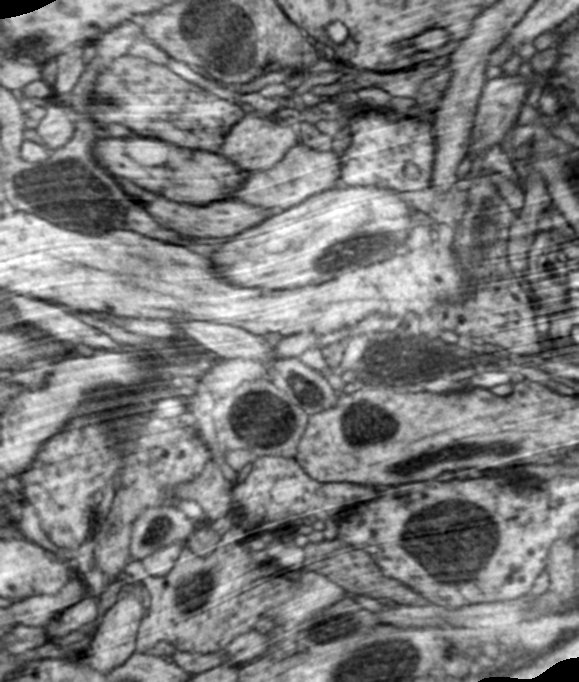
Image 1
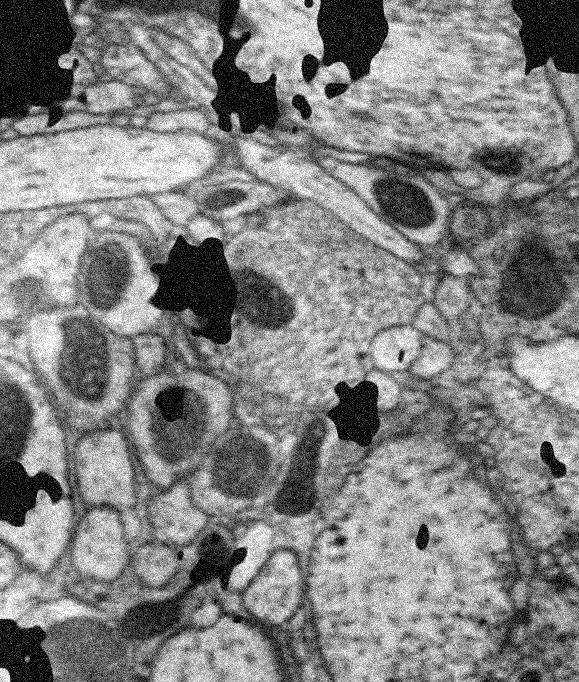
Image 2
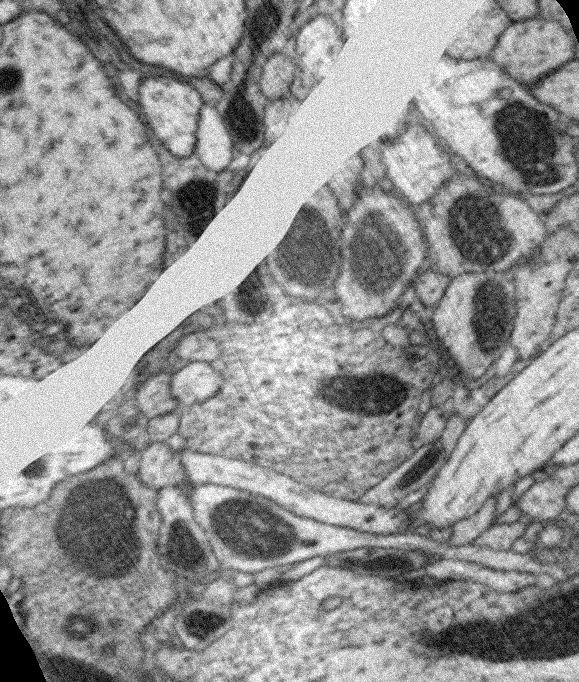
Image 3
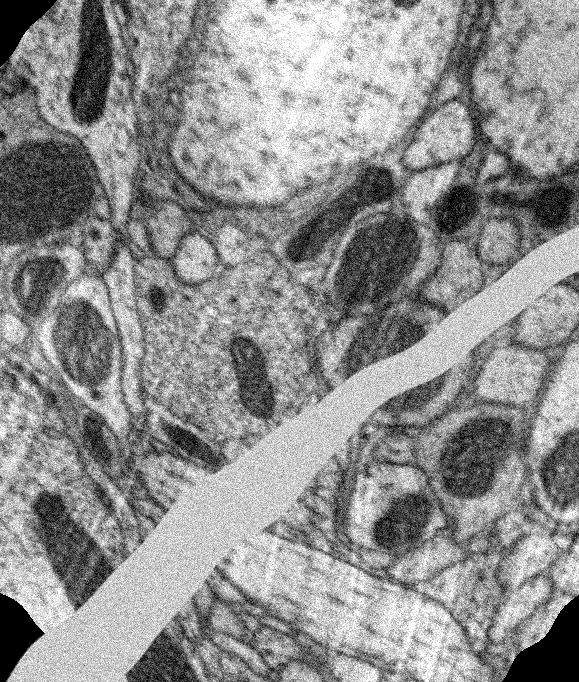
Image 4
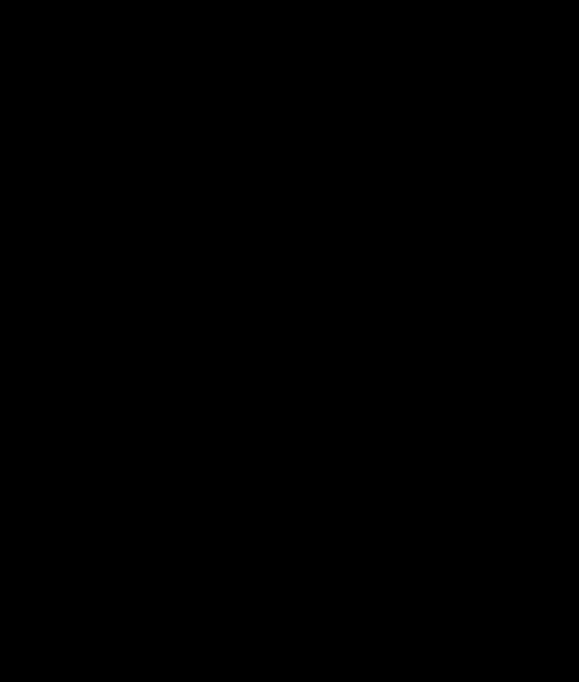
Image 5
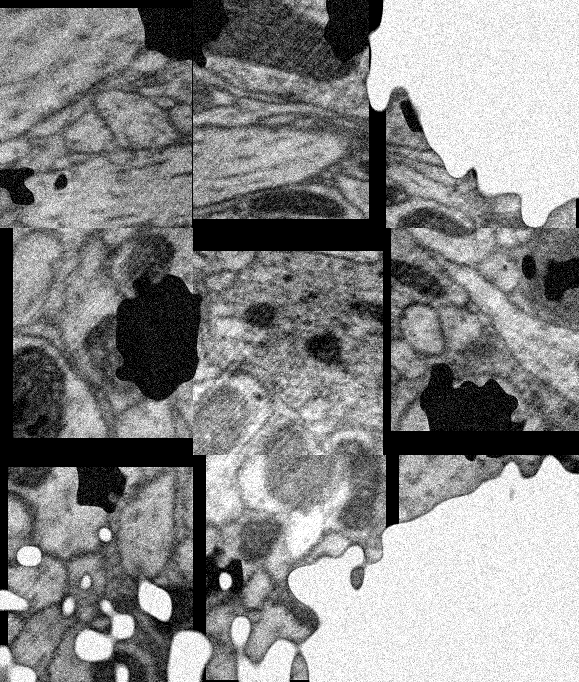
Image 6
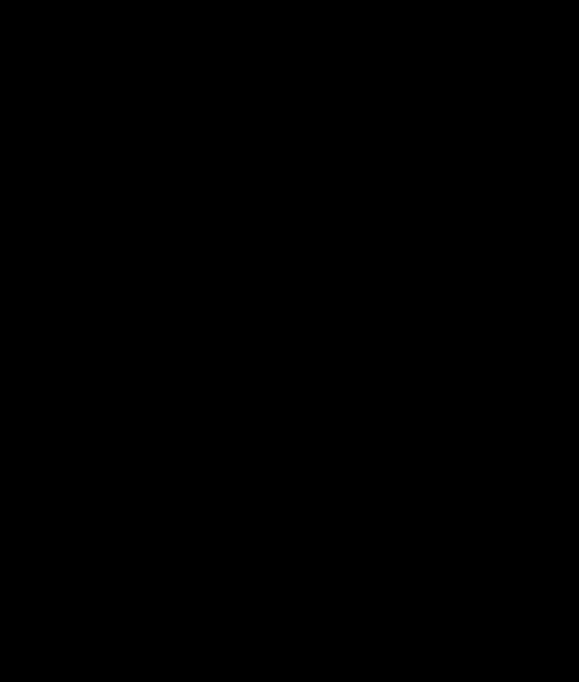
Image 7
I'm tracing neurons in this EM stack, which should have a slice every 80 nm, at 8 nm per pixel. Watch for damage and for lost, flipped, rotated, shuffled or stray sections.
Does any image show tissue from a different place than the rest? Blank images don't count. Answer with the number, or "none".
1

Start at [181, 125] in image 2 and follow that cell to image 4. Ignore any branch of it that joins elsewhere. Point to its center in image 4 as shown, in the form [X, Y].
[218, 583]

